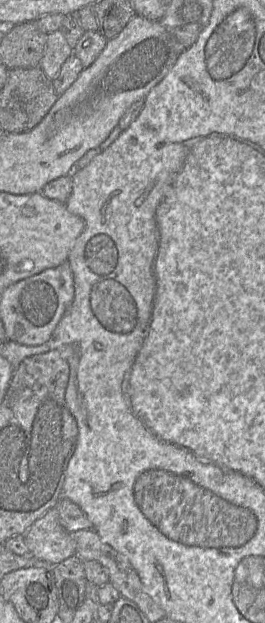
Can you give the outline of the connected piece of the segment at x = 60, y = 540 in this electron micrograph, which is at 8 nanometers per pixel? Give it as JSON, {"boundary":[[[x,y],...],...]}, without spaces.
{"boundary":[[[51,508],[26,531],[23,539],[30,554],[51,565],[76,555],[70,533],[62,526],[56,508]]]}

